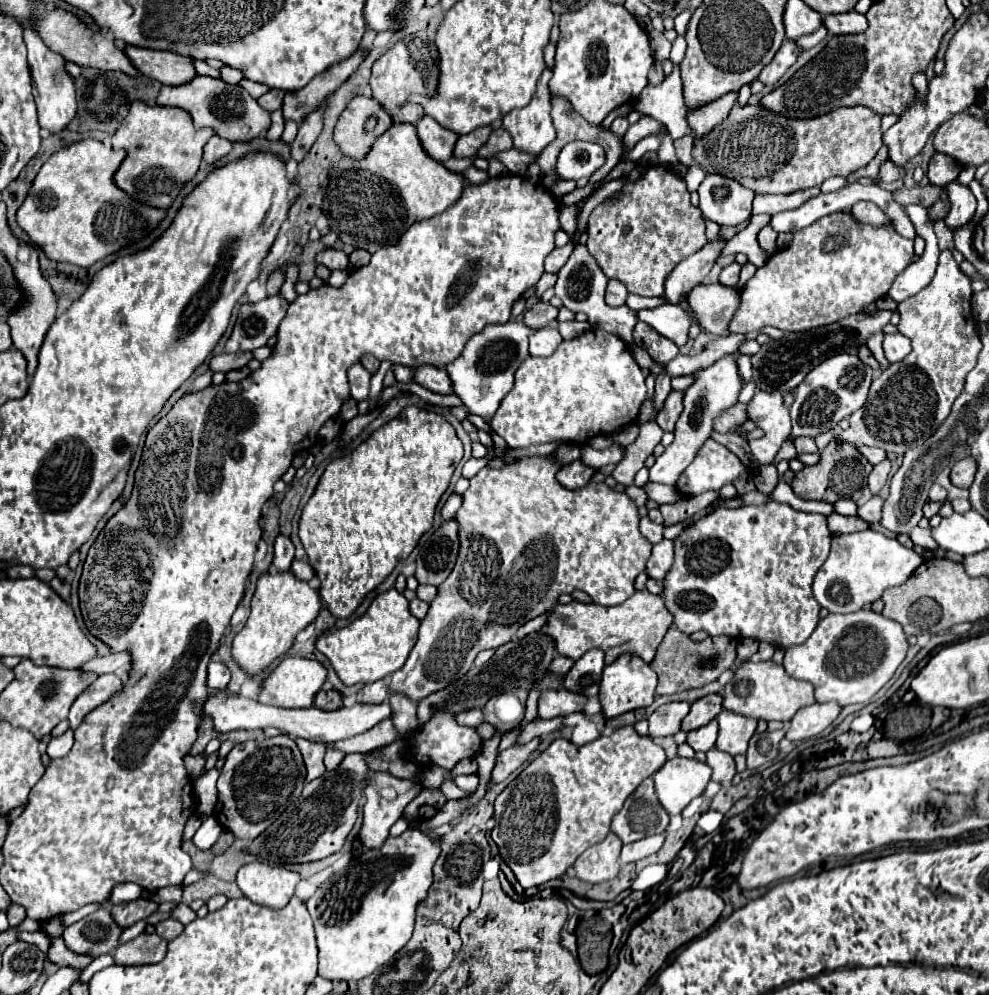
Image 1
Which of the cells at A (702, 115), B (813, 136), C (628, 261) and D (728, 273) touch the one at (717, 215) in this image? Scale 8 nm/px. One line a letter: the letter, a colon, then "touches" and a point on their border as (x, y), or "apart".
A: apart
B: touches (734, 180)
C: touches (700, 212)
D: apart

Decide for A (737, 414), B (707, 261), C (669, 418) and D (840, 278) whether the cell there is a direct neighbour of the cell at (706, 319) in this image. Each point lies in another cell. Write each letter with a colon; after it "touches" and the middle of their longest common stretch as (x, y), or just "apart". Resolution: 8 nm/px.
A: apart
B: touches (693, 288)
C: apart
D: touches (735, 310)

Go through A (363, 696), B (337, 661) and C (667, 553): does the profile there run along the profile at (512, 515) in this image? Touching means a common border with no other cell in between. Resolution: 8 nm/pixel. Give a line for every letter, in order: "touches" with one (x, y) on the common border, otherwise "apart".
A: touches (388, 685)
B: touches (410, 651)
C: touches (649, 558)

